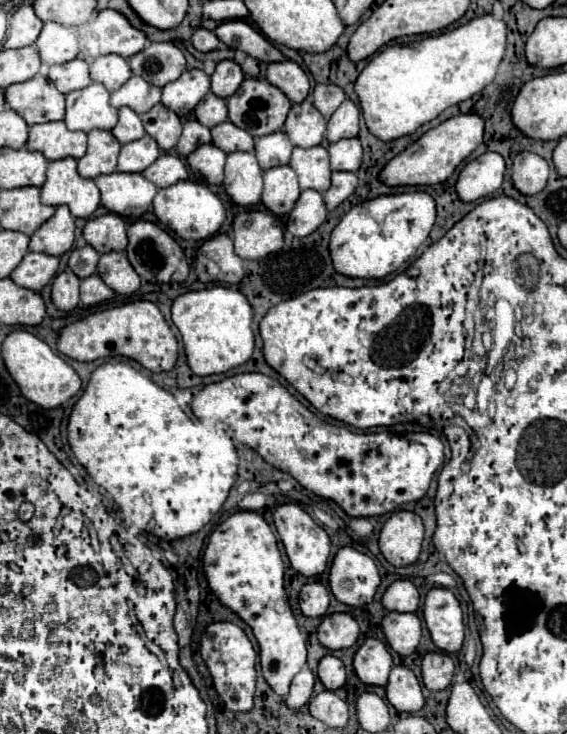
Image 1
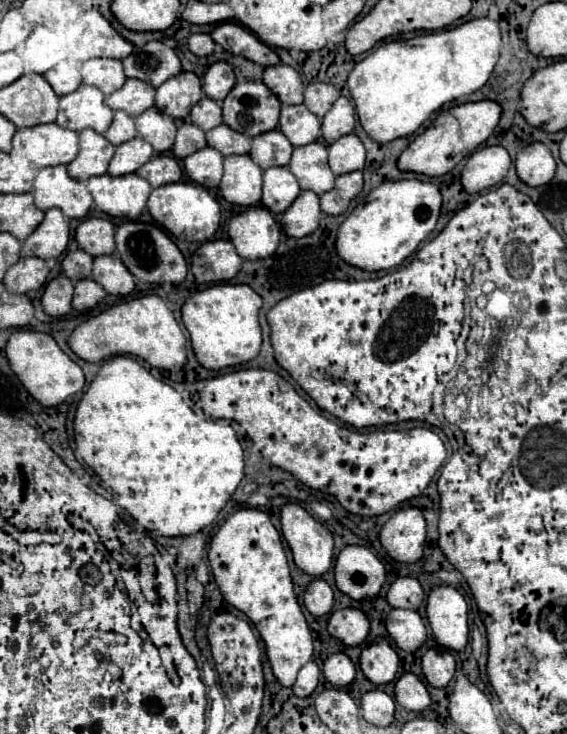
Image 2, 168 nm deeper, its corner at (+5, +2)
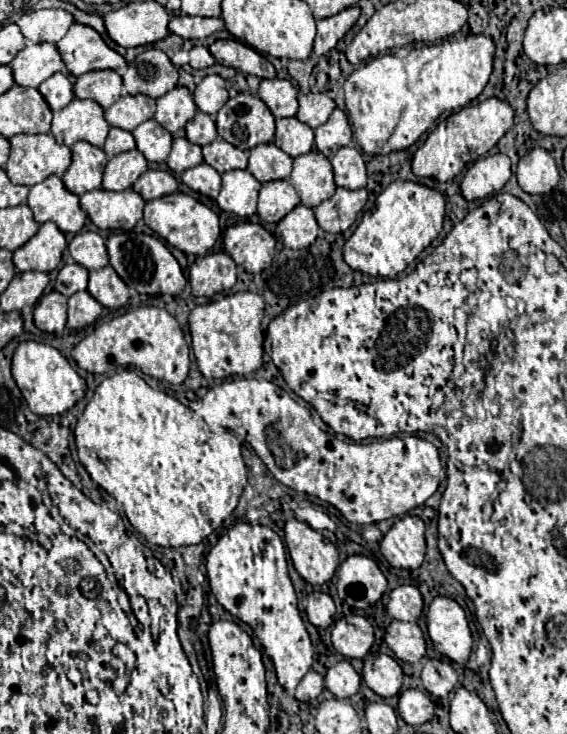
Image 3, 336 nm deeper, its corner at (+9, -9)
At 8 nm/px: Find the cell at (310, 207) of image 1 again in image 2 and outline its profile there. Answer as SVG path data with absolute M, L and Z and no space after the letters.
M301 191L291 207L283 213L283 231L289 237L305 237L317 229L319 219L319 195L313 191Z

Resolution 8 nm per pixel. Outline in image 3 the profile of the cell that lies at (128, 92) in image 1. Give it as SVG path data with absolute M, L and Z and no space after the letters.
M123 96L111 108L105 110L105 120L109 126L131 132L141 122L149 120L155 112L155 100L147 96Z

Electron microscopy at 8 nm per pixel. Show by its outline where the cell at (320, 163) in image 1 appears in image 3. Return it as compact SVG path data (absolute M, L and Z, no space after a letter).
M307 152L293 160L293 174L289 184L297 190L301 204L315 208L335 192L333 166L319 152Z

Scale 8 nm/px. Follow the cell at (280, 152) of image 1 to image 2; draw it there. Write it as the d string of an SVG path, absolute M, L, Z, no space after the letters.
M273 129L251 139L249 157L257 165L261 165L261 169L267 169L273 165L287 165L291 159L291 151L293 145L289 143L289 139L279 129Z

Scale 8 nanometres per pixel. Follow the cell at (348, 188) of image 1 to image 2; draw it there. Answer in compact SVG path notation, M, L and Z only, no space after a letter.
M361 171L337 175L335 177L335 187L319 197L321 199L321 209L329 215L339 215L347 209L349 201L355 199L361 189L363 189Z

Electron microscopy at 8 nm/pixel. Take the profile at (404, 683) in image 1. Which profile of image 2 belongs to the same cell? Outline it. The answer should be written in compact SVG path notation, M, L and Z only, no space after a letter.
M401 673L395 681L395 701L407 711L423 711L431 703L427 687L413 673Z

